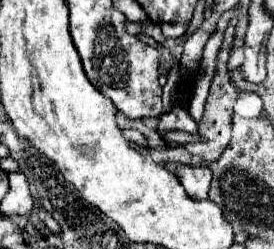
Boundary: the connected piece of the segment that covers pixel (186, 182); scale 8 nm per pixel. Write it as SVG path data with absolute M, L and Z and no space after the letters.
M175 164L175 174L179 182L183 184L185 192L193 200L205 200L211 184L211 170L207 166L185 166Z

